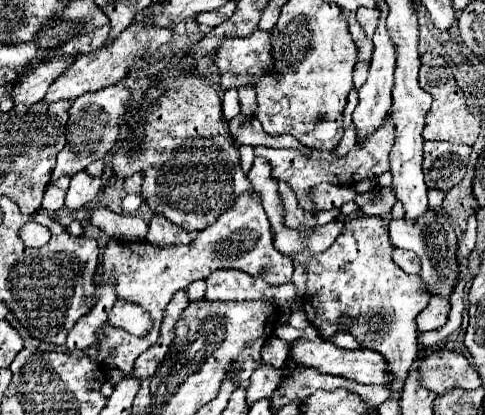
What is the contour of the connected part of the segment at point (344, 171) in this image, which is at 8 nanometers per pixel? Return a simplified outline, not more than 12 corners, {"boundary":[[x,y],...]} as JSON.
{"boundary":[[394,125],[372,133],[346,157],[334,151],[254,147],[272,177],[292,187],[300,207],[328,181],[350,187],[390,169]]}

